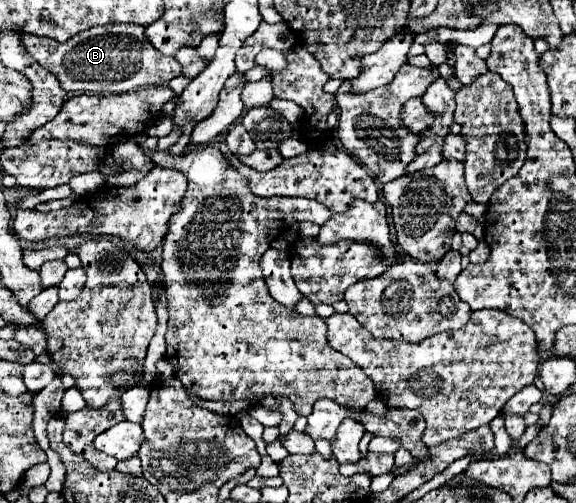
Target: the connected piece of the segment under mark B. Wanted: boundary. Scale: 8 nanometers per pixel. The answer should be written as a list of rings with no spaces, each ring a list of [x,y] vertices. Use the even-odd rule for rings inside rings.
[[[134,24],[94,26],[90,30],[76,34],[64,44],[26,33],[21,37],[21,43],[26,51],[40,66],[50,70],[60,80],[60,86],[68,92],[124,94],[124,92],[138,90],[142,86],[168,84],[168,80],[180,76],[182,66],[172,56],[162,56],[150,44],[138,48],[138,40],[146,42],[144,28]],[[64,56],[66,56],[66,68],[64,68]]]

